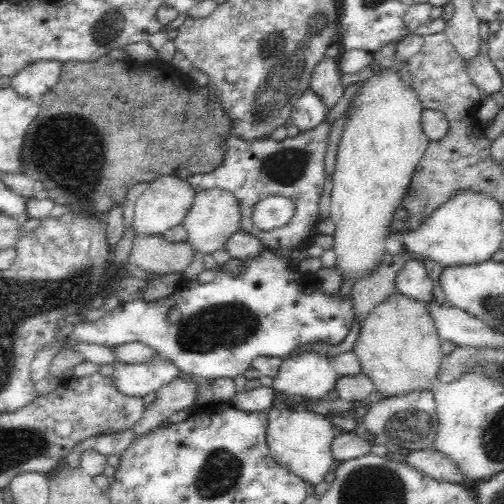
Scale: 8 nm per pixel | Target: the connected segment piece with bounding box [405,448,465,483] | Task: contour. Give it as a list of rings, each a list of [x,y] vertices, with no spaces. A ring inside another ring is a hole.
[[[433,448],[406,450],[405,462],[436,480],[452,483],[465,482],[459,468],[444,453]]]

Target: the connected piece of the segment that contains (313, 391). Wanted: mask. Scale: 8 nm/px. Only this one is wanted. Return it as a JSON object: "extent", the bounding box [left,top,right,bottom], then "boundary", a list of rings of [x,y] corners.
{"extent":[273,352,337,402],"boundary":[[[302,352],[283,358],[278,374],[273,378],[273,388],[290,397],[300,396],[316,402],[330,394],[337,377],[326,355]]]}

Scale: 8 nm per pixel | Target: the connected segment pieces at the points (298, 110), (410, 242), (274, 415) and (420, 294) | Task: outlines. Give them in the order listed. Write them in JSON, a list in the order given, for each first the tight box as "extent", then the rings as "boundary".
[{"extent":[290,88,327,131],"boundary":[[[308,88],[302,93],[302,97],[298,98],[290,118],[300,131],[306,131],[325,122],[327,113],[322,99]]]},{"extent":[387,192,503,268],"boundary":[[[456,192],[446,204],[434,210],[428,220],[412,232],[391,231],[387,237],[402,242],[419,258],[429,258],[443,268],[480,264],[492,258],[501,249],[503,239],[503,212],[501,203],[481,192]]]},{"extent":[266,409,334,485],"boundary":[[[296,409],[267,410],[266,440],[269,446],[269,455],[282,468],[288,469],[292,474],[304,482],[318,485],[324,483],[326,474],[331,472],[332,456],[331,442],[334,436],[332,421],[326,415],[313,411],[297,411]]]},{"extent":[395,258,439,304],"boundary":[[[410,258],[398,271],[395,278],[395,291],[426,304],[439,297],[436,284],[437,282],[433,282],[428,276],[424,263]]]}]

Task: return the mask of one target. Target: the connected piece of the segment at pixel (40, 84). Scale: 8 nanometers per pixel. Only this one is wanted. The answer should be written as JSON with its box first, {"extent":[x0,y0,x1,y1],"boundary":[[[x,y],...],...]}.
{"extent":[10,60,62,100],"boundary":[[[40,60],[22,68],[16,76],[12,77],[10,88],[19,96],[39,100],[44,92],[58,82],[61,76],[62,63],[58,60]]]}

